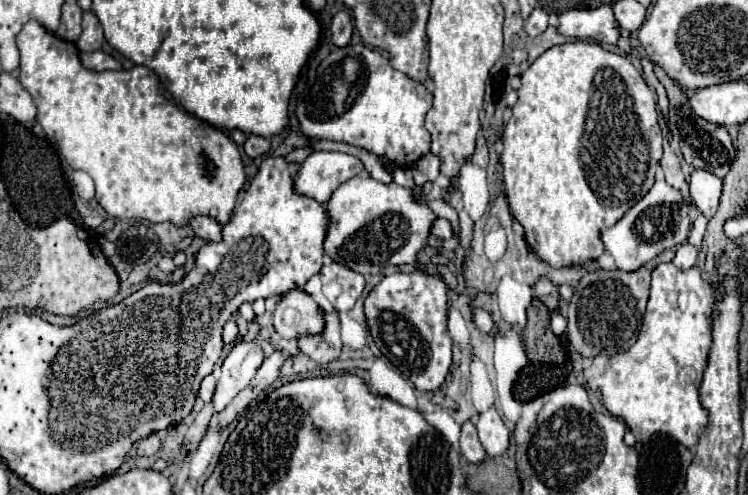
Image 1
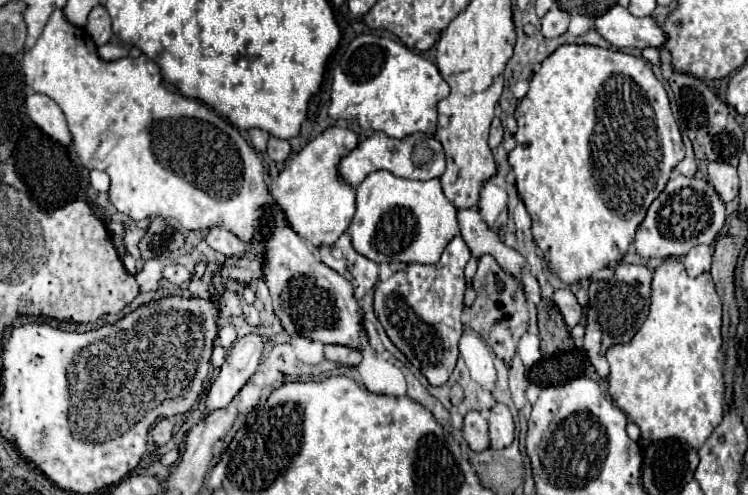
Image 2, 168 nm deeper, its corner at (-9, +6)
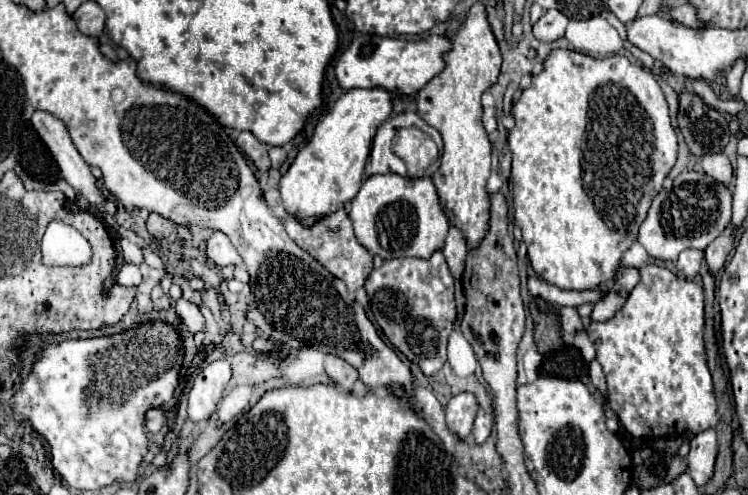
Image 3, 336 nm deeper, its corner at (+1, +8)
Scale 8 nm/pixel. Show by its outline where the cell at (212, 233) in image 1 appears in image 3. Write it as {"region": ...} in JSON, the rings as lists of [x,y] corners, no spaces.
{"region":[[[214,231],[214,235],[208,239],[206,255],[208,255],[208,259],[210,259],[214,265],[218,265],[218,267],[236,265],[236,263],[242,261],[240,253],[236,251],[236,247],[234,247],[232,241],[228,239],[228,235],[224,235],[222,231]]]}

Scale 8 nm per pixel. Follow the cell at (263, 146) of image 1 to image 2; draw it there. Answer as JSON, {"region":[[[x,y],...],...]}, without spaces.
{"region":[[[270,137],[268,139],[268,149],[266,149],[266,153],[268,153],[268,157],[270,159],[274,159],[274,161],[286,161],[288,159],[288,155],[290,155],[290,143],[288,141],[284,141],[284,139],[278,139],[278,137]]]}

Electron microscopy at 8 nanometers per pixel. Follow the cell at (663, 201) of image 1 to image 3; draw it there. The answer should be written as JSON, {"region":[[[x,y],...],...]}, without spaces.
{"region":[[[682,171],[674,179],[672,193],[664,205],[658,203],[658,197],[654,199],[648,217],[640,225],[638,241],[654,259],[672,263],[684,249],[706,249],[730,225],[730,217],[732,193],[726,185],[714,181],[704,171]]]}

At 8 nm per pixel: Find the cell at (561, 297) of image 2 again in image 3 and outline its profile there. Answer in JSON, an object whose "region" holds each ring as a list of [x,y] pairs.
{"region":[[[560,307],[560,321],[562,321],[562,331],[568,335],[574,335],[584,329],[578,311],[572,307]]]}

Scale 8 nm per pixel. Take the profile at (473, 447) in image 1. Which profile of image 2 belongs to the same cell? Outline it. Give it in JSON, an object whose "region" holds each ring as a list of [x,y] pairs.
{"region":[[[470,411],[464,417],[464,427],[462,427],[464,439],[470,445],[472,451],[486,451],[490,447],[490,437],[488,437],[488,423],[478,411]]]}

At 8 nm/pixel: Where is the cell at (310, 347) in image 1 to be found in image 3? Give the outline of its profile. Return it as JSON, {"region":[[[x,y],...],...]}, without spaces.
{"region":[[[326,355],[326,373],[342,389],[350,389],[358,381],[358,371],[336,355]]]}

